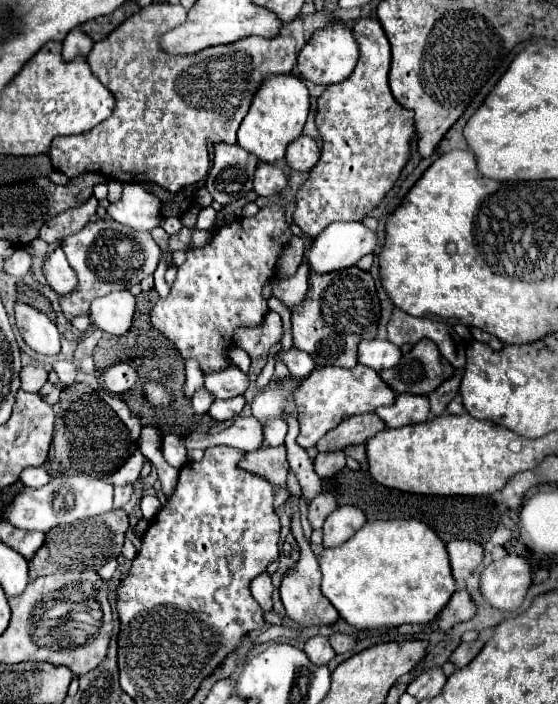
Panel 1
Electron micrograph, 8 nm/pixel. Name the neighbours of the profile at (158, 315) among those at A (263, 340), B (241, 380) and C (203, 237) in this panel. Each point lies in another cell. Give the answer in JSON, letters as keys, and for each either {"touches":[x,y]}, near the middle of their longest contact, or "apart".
{"A":{"touches":[248,326]},"B":{"touches":[218,370]},"C":{"touches":[203,246]}}

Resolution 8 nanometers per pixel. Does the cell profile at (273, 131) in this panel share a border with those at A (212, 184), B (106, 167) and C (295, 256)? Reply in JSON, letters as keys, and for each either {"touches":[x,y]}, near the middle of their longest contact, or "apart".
{"A":{"touches":[248,150]},"B":{"touches":[257,90]},"C":"apart"}

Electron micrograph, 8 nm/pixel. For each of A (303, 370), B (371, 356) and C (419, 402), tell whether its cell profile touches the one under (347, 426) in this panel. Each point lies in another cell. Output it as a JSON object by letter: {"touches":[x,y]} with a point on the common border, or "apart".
{"A":"apart","B":"apart","C":{"touches":[381,418]}}

